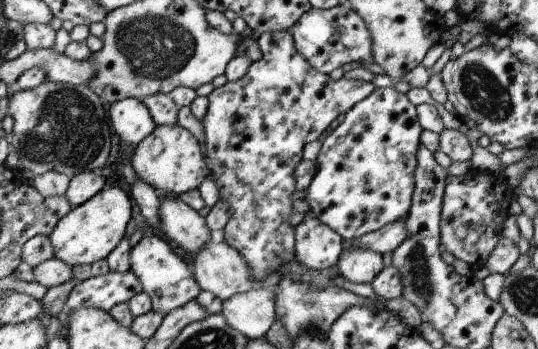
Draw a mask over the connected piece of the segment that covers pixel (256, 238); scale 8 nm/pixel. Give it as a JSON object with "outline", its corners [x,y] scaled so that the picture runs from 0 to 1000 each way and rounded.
{"outline":[[[537,89],[485,97],[478,112],[487,169],[465,183],[461,206],[439,229],[401,252],[385,278],[387,318],[379,361],[381,418],[390,461],[388,501],[398,510],[413,579],[420,579],[428,630],[416,653],[418,696],[446,722],[461,756],[468,802],[517,779],[528,756],[548,748],[548,650],[535,636],[543,619],[543,559],[550,550],[550,476],[563,458],[569,413],[597,398],[619,367],[619,347],[695,264],[695,241],[636,223],[621,235],[612,215],[586,201],[550,146]]]}

